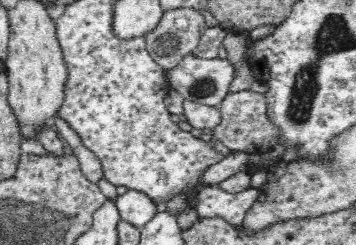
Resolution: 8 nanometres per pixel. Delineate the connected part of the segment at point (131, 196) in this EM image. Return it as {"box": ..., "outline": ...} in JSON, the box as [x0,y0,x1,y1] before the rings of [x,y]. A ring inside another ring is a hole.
{"box":[115,189,156,229],"outline":[[[128,189],[115,200],[121,220],[142,229],[156,214],[156,202],[147,194]]]}

